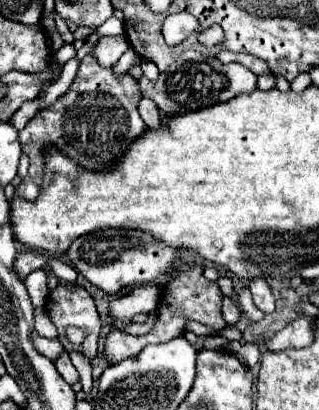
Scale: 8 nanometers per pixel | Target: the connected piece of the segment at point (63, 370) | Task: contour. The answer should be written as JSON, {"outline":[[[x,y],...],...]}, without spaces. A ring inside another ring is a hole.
{"outline":[[[61,351],[61,355],[59,355],[53,363],[55,363],[55,367],[57,367],[59,375],[61,375],[69,385],[73,385],[73,383],[77,383],[77,381],[79,381],[79,373],[77,373],[77,369],[73,367],[73,363],[71,363],[71,359],[69,359],[69,353],[67,353],[67,351]]]}

